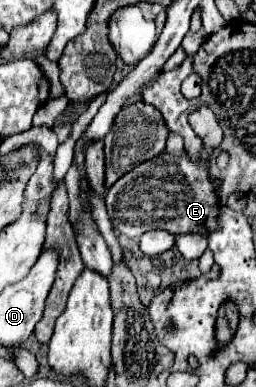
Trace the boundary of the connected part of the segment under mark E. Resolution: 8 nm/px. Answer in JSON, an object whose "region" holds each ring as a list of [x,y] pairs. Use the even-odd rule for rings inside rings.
{"region":[[[163,152],[151,160],[145,160],[143,164],[127,172],[123,178],[119,178],[105,194],[105,200],[89,186],[89,200],[93,206],[95,224],[103,234],[107,246],[111,248],[113,260],[117,264],[119,262],[127,264],[123,250],[117,244],[117,238],[113,234],[113,228],[117,228],[121,234],[129,238],[139,238],[149,230],[167,230],[175,236],[177,234],[209,236],[219,228],[219,222],[217,222],[219,196],[215,194],[217,192],[215,188],[217,184],[209,176],[209,168],[205,162],[199,162],[199,164],[191,162],[187,152],[183,152],[181,156],[171,156],[169,152]],[[105,202],[107,202],[107,212],[105,212]]]}

